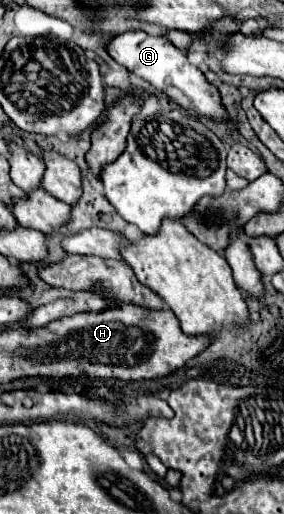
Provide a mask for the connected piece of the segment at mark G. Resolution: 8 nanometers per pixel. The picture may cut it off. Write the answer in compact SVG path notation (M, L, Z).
M147 25L145 29L133 29L133 31L115 35L105 43L105 49L119 65L127 67L137 77L141 77L141 79L149 81L151 85L155 85L157 89L161 89L169 99L177 101L187 111L197 113L197 115L207 115L207 117L213 117L219 121L227 115L221 105L219 91L205 81L203 73L195 65L191 65L187 61L187 55L183 51L175 49L173 43L167 37L163 37L163 33L157 27Z

